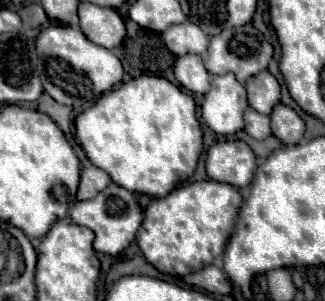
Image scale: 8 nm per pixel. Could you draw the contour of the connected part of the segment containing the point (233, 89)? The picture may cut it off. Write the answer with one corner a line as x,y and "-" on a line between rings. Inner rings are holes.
213,76
211,88
203,98
201,116
205,124
223,136
243,130
243,112
249,108
245,86
235,76

